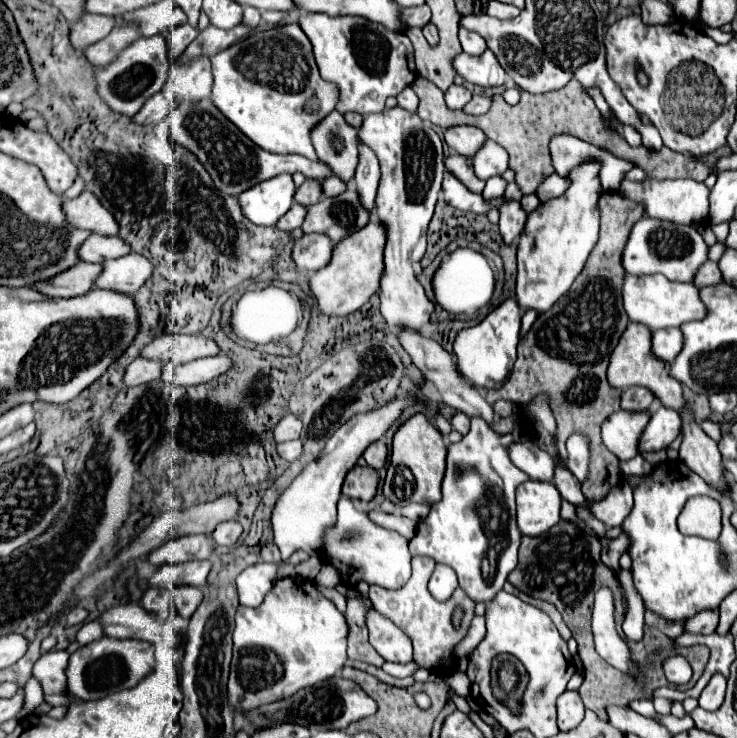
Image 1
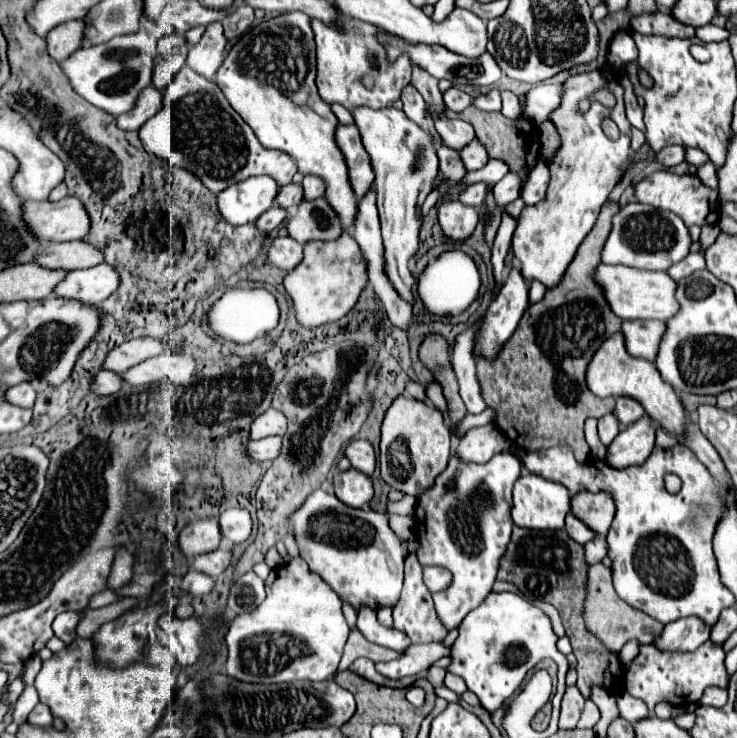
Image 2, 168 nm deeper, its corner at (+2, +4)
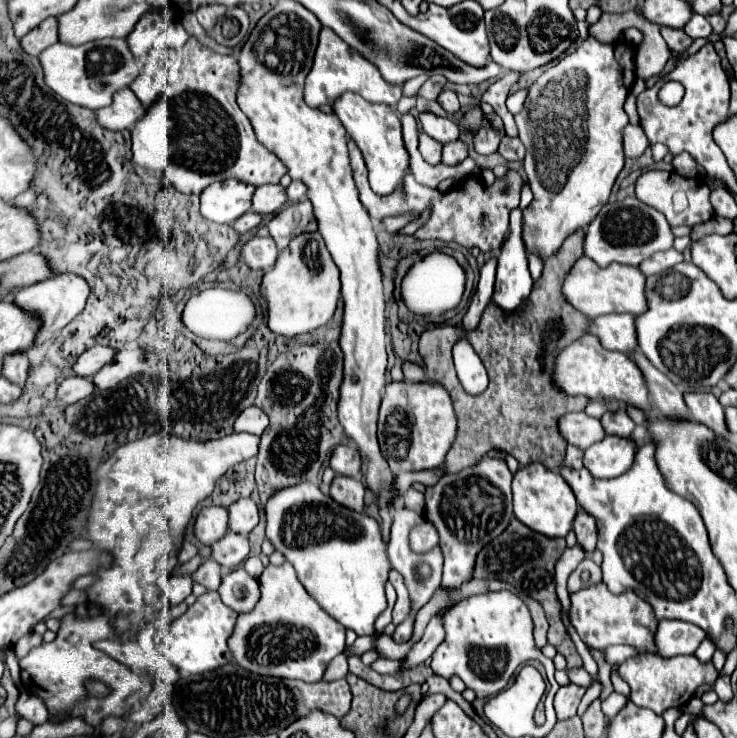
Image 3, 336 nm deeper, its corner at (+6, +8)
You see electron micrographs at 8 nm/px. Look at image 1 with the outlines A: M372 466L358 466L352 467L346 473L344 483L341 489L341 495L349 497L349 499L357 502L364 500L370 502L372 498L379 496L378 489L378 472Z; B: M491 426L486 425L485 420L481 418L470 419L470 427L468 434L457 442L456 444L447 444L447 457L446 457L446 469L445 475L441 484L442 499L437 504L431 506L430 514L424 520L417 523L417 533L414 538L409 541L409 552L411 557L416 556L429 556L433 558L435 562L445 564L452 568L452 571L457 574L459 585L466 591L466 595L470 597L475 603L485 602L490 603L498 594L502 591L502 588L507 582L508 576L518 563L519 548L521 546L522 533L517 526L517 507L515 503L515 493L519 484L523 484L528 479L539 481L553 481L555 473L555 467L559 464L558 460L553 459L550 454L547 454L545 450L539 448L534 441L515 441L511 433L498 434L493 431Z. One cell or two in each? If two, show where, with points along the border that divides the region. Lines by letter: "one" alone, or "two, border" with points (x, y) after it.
A: one
B: two, border (514, 441), (506, 447), (508, 458), (529, 478)

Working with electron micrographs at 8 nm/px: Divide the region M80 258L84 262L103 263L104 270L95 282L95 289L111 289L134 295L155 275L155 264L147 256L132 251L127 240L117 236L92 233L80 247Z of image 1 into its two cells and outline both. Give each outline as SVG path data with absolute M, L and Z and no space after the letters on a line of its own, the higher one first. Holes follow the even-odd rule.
M92 233L80 247L80 258L84 262L103 263L111 258L120 258L132 253L132 247L117 236L103 236Z
M135 251L127 256L106 260L103 266L95 289L111 289L134 295L155 275L155 264L151 259Z

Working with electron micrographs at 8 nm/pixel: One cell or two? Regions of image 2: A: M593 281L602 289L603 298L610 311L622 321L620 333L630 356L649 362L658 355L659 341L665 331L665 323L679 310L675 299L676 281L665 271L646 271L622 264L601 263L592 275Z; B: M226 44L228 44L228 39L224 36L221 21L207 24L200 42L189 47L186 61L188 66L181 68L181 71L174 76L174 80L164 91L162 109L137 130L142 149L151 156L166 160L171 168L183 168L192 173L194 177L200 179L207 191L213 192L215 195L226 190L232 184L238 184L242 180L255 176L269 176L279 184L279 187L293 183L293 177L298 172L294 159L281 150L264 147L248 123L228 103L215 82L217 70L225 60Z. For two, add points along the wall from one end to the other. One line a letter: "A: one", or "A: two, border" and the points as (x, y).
A: two, border (622, 321), (651, 318), (665, 322)
B: two, border (188, 66), (207, 79), (214, 81)

